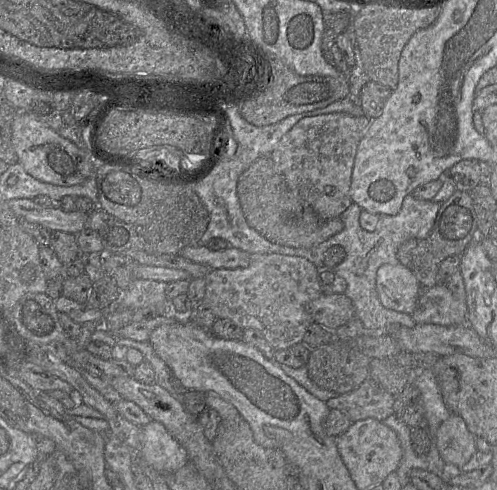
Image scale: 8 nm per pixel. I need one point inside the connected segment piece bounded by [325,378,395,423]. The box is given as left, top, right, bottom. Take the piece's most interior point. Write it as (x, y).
(369, 400)

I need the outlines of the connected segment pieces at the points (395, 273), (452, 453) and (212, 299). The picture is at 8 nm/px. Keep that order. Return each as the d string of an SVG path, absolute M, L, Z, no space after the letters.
M398 263L379 267L376 275L376 290L385 308L412 314L422 287L414 273Z
M456 414L441 424L436 446L444 462L452 468L464 466L477 452L476 436L469 431L464 419Z
M277 253L250 255L247 267L211 269L204 277L204 300L217 318L230 320L242 329L259 330L275 350L288 350L303 342L313 323L307 305L322 294L319 271L302 257Z

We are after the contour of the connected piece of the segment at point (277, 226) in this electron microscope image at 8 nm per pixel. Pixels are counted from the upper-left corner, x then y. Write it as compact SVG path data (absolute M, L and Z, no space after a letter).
M271 154L264 155L242 173L238 180L237 194L250 227L275 244L312 248L344 228L339 217L323 220L311 209L303 209L299 198L289 191L284 178L276 170Z

